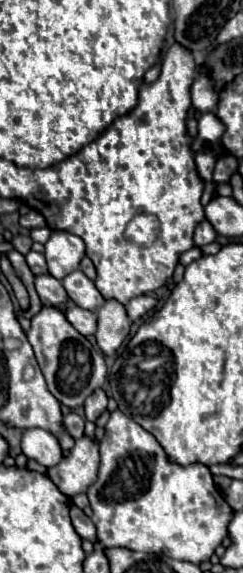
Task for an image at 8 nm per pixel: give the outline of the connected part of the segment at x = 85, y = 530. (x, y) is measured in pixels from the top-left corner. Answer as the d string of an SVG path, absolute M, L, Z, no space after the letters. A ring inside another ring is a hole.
M72 505L72 509L70 509L70 517L72 517L72 525L74 525L76 533L78 533L82 539L88 539L88 541L96 543L96 525L92 523L92 519L86 517L84 511L78 509L76 505Z

